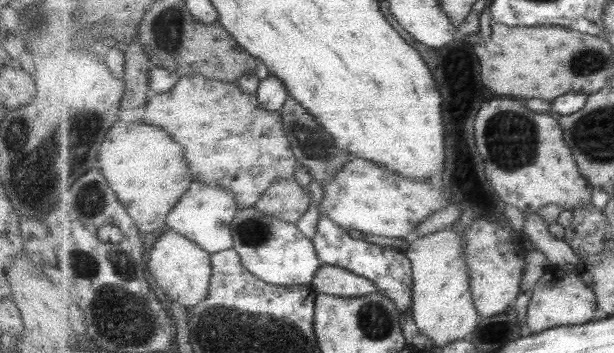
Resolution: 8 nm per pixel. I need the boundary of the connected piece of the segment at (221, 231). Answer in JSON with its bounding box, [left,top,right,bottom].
[167,180,239,255]

